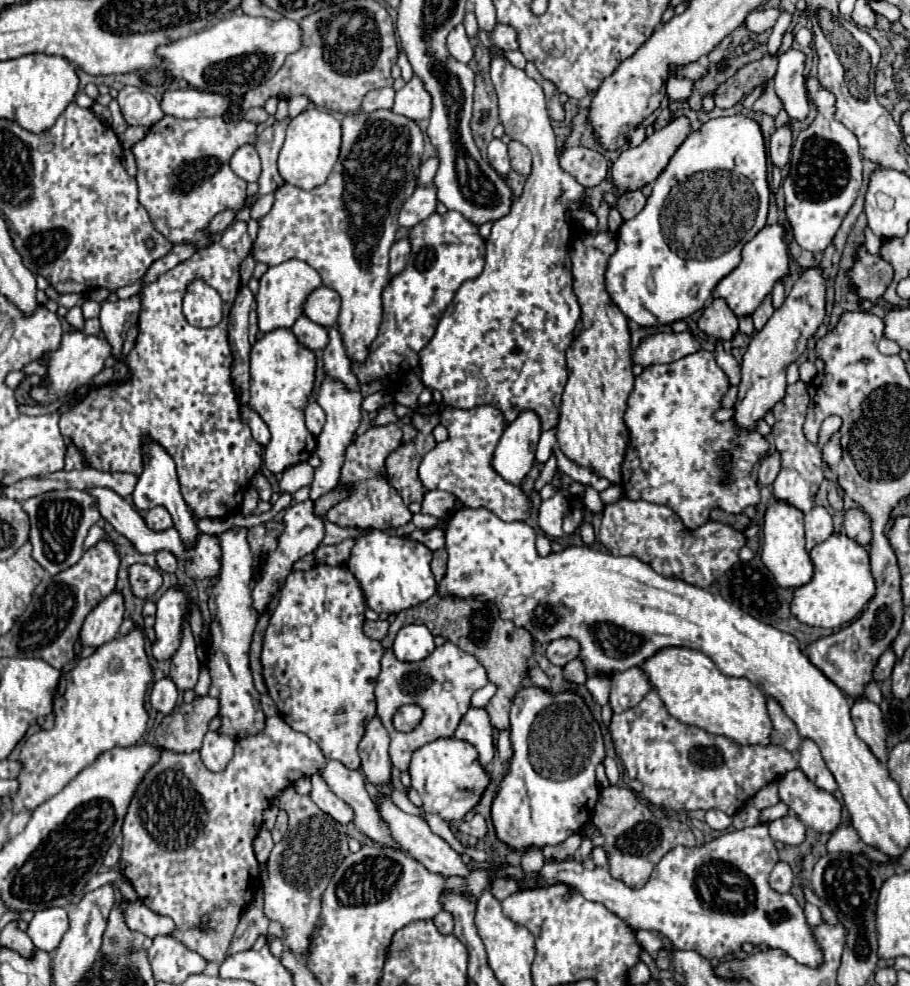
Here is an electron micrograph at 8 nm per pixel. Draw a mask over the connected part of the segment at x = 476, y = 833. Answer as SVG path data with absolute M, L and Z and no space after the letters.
M476 813L471 821L462 821L458 825L458 830L480 839L486 835L487 825L485 819L479 813Z

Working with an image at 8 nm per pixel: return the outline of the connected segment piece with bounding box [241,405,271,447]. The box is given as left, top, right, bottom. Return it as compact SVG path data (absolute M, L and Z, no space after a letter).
M243 405L241 407L241 419L251 427L251 433L253 433L253 439L259 443L259 445L267 445L269 439L271 439L271 433L269 433L269 427L265 425L265 421L249 407L249 405Z

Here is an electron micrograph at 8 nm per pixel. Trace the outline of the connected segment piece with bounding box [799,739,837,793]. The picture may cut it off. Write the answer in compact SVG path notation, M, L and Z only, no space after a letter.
M803 739L803 745L801 745L801 751L799 751L799 767L803 769L803 773L819 787L819 789L825 789L825 791L835 791L837 789L837 783L831 775L831 771L827 769L823 757L821 757L821 751L817 749L817 745L809 739Z

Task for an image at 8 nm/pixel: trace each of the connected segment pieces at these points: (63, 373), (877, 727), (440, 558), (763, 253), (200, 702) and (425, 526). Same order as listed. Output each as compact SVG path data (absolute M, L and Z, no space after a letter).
M67 331L61 337L61 345L53 351L53 353L45 353L43 357L39 357L41 363L47 365L45 375L41 377L41 383L37 387L31 387L29 395L33 401L37 401L39 405L51 405L61 397L69 397L73 395L81 385L89 387L91 379L103 369L105 359L111 355L107 341L93 337L93 335L85 335L83 331Z
M857 697L851 707L851 719L855 723L857 735L869 745L873 755L879 761L887 761L887 743L885 743L885 725L879 705L867 697Z
M439 549L433 553L433 561L431 561L431 571L437 581L443 579L445 569L447 569L447 553L445 553L445 549Z
M767 225L763 227L745 247L743 247L743 259L741 263L727 275L723 277L715 289L713 297L725 299L729 309L735 313L735 317L747 317L753 315L753 311L759 307L763 297L771 293L775 281L783 279L789 269L789 247L783 239L785 227L783 225Z
M195 697L189 705L179 705L155 729L155 745L175 753L191 753L201 747L209 721L219 713L219 701L213 697Z
M417 513L417 515L413 515L411 523L413 523L417 529L421 529L421 531L431 531L433 527L437 527L439 519L437 519L437 517L431 517L431 515L421 515L421 513Z

